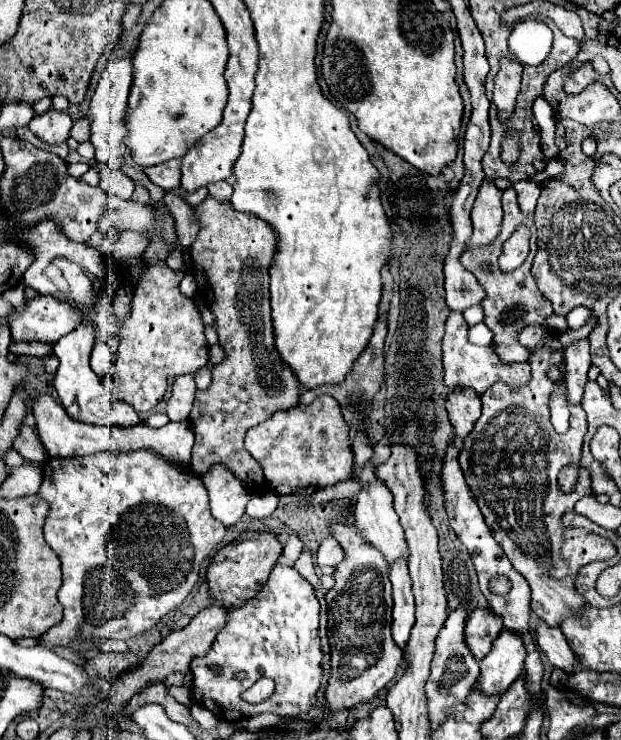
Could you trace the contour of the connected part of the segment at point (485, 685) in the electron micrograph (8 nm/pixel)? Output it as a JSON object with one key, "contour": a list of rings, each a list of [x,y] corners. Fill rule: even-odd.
{"contour":[[[502,629],[490,653],[480,661],[480,677],[476,689],[486,695],[502,695],[524,671],[526,649],[522,639],[508,629]]]}

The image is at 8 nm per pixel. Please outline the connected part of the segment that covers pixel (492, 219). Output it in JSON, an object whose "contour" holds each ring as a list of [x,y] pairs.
{"contour":[[[486,179],[480,185],[476,203],[472,207],[472,239],[466,243],[466,247],[474,245],[488,245],[496,235],[500,233],[502,223],[502,191],[494,185],[494,181]]]}

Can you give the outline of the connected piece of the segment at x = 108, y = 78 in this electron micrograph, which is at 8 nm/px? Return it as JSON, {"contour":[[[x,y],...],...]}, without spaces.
{"contour":[[[120,59],[120,61],[114,61],[114,63],[108,63],[102,77],[100,77],[100,83],[98,83],[98,89],[90,101],[90,131],[92,131],[92,145],[95,149],[95,159],[98,162],[106,163],[112,171],[122,171],[122,165],[124,165],[124,135],[128,133],[126,131],[126,123],[124,123],[124,117],[128,113],[128,93],[130,93],[130,83],[132,83],[132,61],[130,59]]]}

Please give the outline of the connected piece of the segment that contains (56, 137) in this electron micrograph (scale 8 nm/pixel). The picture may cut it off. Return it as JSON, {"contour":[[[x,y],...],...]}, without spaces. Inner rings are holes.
{"contour":[[[50,109],[48,113],[36,115],[36,117],[30,121],[28,127],[30,127],[30,131],[32,131],[38,139],[42,139],[44,143],[48,143],[48,145],[60,145],[60,143],[68,141],[72,125],[74,125],[74,121],[72,121],[70,115]]]}

